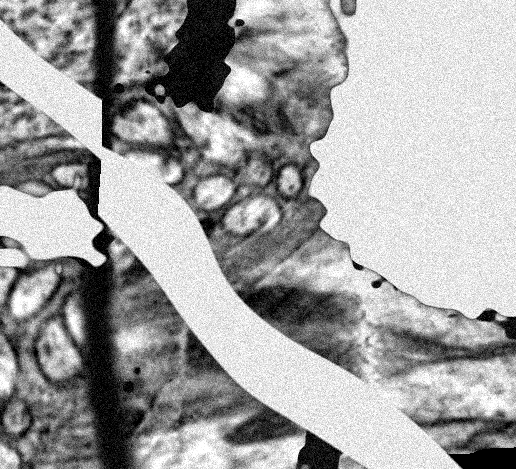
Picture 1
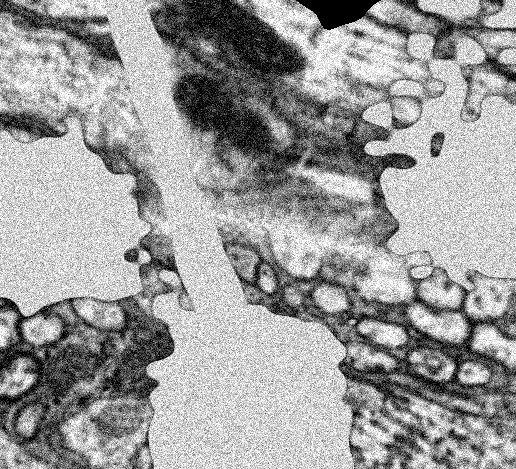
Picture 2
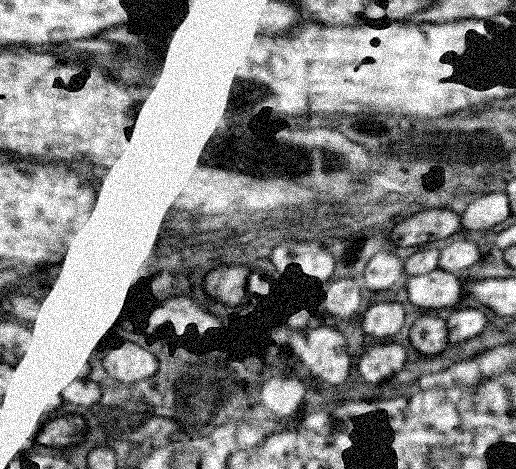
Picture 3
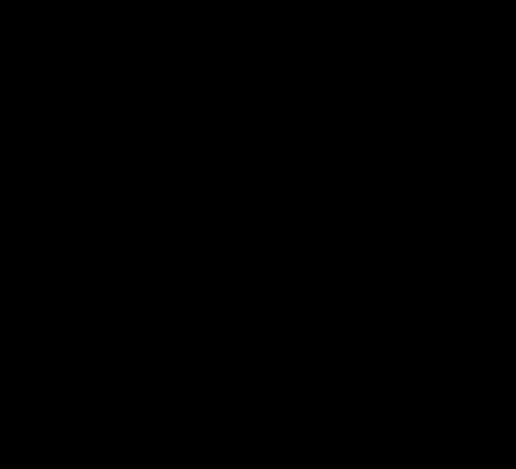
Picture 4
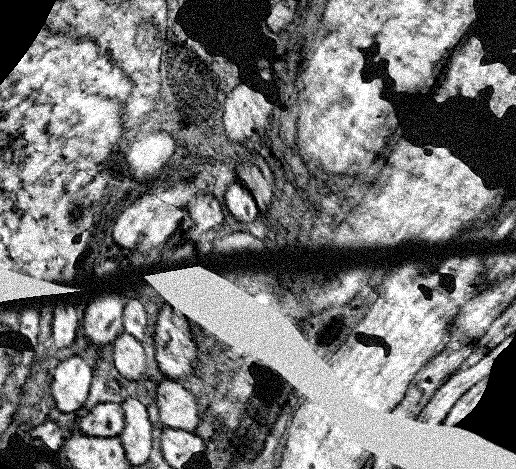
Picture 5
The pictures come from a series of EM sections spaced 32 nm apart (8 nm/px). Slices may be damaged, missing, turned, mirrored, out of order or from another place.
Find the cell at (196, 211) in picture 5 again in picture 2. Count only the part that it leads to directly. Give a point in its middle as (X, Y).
(292, 297)

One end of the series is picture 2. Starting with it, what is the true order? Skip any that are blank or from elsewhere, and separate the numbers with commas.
2, 1, 3, 5

